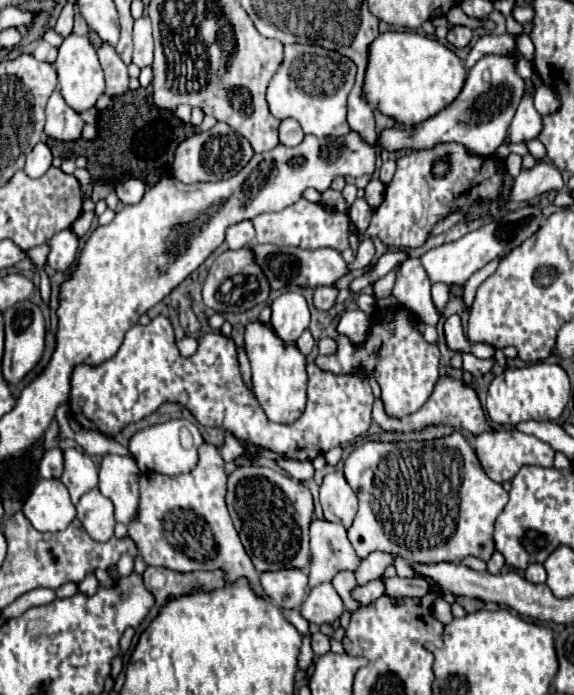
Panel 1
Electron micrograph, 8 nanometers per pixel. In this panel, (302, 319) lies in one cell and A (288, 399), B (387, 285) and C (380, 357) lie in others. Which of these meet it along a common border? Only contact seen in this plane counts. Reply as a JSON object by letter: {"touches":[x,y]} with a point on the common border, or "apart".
{"A":{"touches":[278,335]},"B":"apart","C":"apart"}

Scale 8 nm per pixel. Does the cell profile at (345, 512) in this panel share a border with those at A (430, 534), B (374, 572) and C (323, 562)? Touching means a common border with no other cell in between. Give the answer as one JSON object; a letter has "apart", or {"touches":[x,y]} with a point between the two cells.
{"A":{"touches":[354,493]},"B":"apart","C":{"touches":[335,521]}}

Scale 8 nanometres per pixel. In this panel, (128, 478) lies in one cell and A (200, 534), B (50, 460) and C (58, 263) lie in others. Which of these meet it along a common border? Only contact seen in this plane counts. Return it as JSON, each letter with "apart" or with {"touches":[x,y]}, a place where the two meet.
{"A":{"touches":[138,500]},"B":"apart","C":"apart"}

